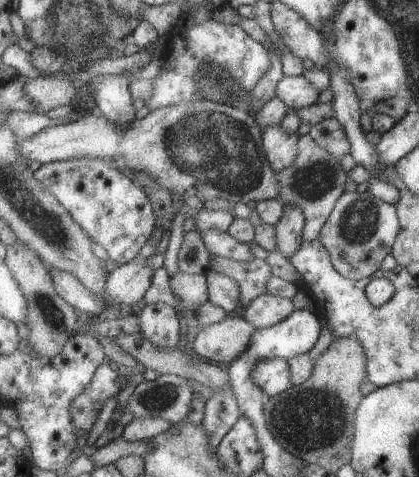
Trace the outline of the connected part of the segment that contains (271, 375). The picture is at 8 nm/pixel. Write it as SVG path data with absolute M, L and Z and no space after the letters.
M279 357L261 359L251 369L250 378L256 389L266 397L279 395L292 385L288 364L286 360Z

